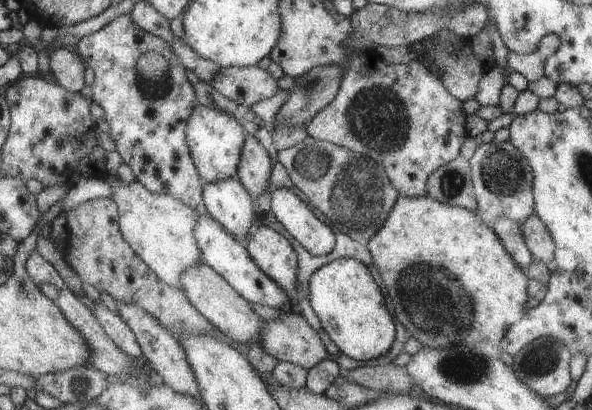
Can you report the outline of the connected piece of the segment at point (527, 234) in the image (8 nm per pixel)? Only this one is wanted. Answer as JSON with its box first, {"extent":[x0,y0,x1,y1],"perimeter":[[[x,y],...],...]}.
{"extent":[520,213,555,264],"perimeter":[[[535,213],[520,223],[520,231],[532,262],[547,264],[553,260],[555,250],[553,239]]]}

